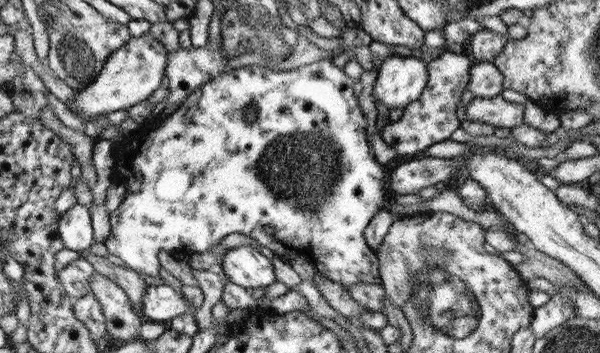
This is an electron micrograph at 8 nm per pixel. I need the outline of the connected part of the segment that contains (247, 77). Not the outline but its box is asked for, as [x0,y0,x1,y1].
[102,60,392,290]

